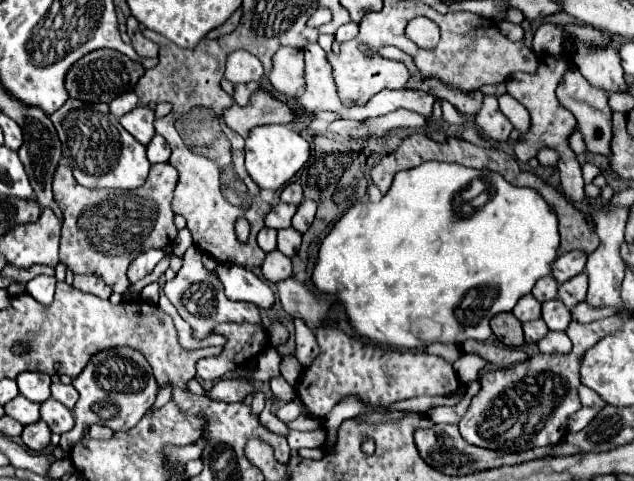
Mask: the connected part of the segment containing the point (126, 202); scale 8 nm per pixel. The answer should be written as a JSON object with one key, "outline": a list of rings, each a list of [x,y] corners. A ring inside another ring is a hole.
{"outline":[[[61,164],[53,178],[53,194],[65,218],[61,236],[61,262],[73,274],[99,276],[105,280],[105,284],[113,288],[113,292],[123,294],[129,288],[129,278],[127,278],[129,262],[149,248],[163,248],[165,244],[171,244],[175,238],[177,228],[173,224],[175,214],[171,210],[171,198],[177,180],[179,174],[171,164],[153,164],[145,184],[135,190],[89,190],[85,186],[79,186],[71,174],[71,168]]]}

